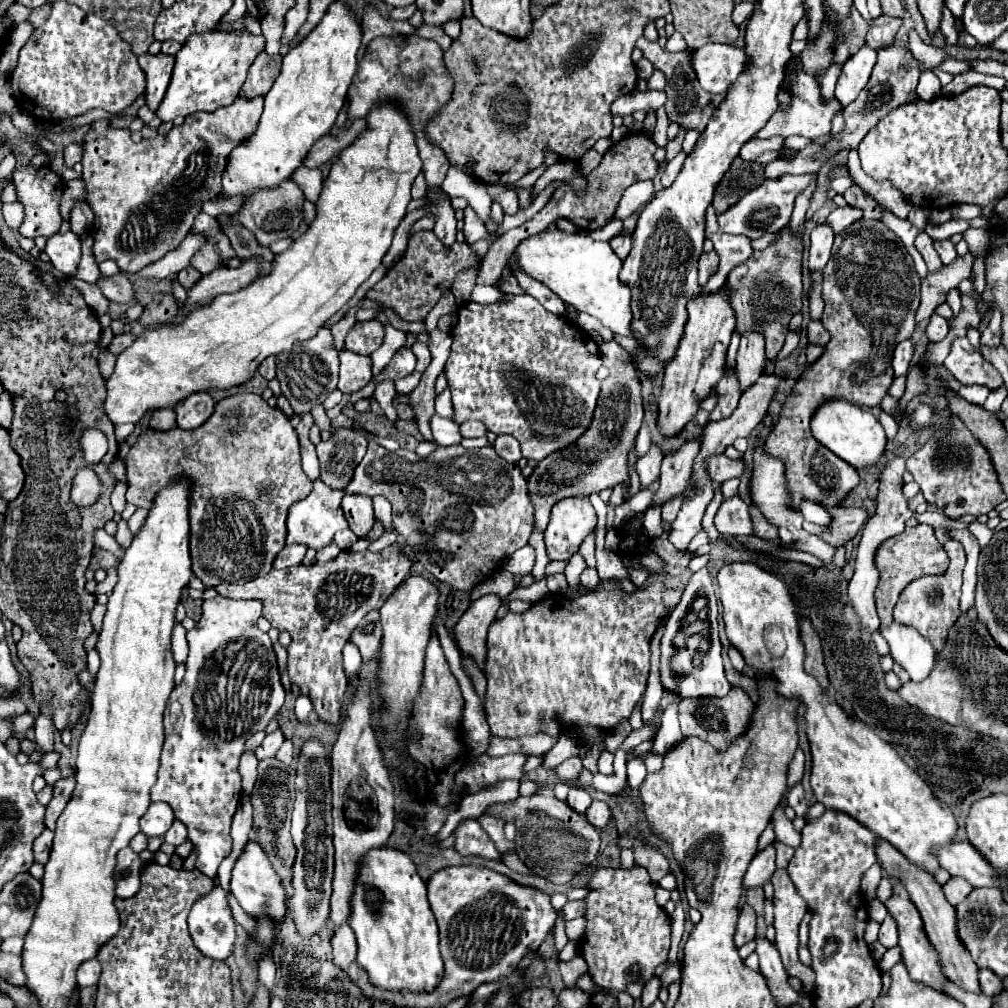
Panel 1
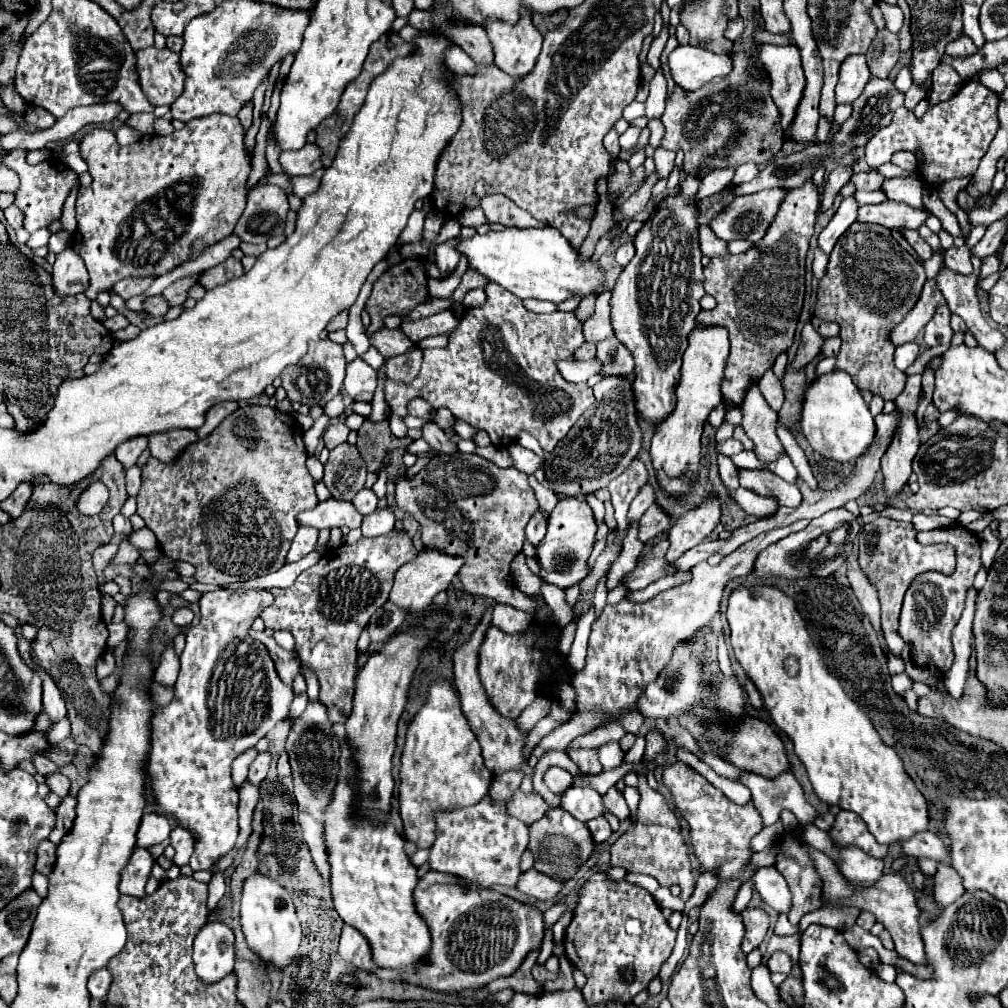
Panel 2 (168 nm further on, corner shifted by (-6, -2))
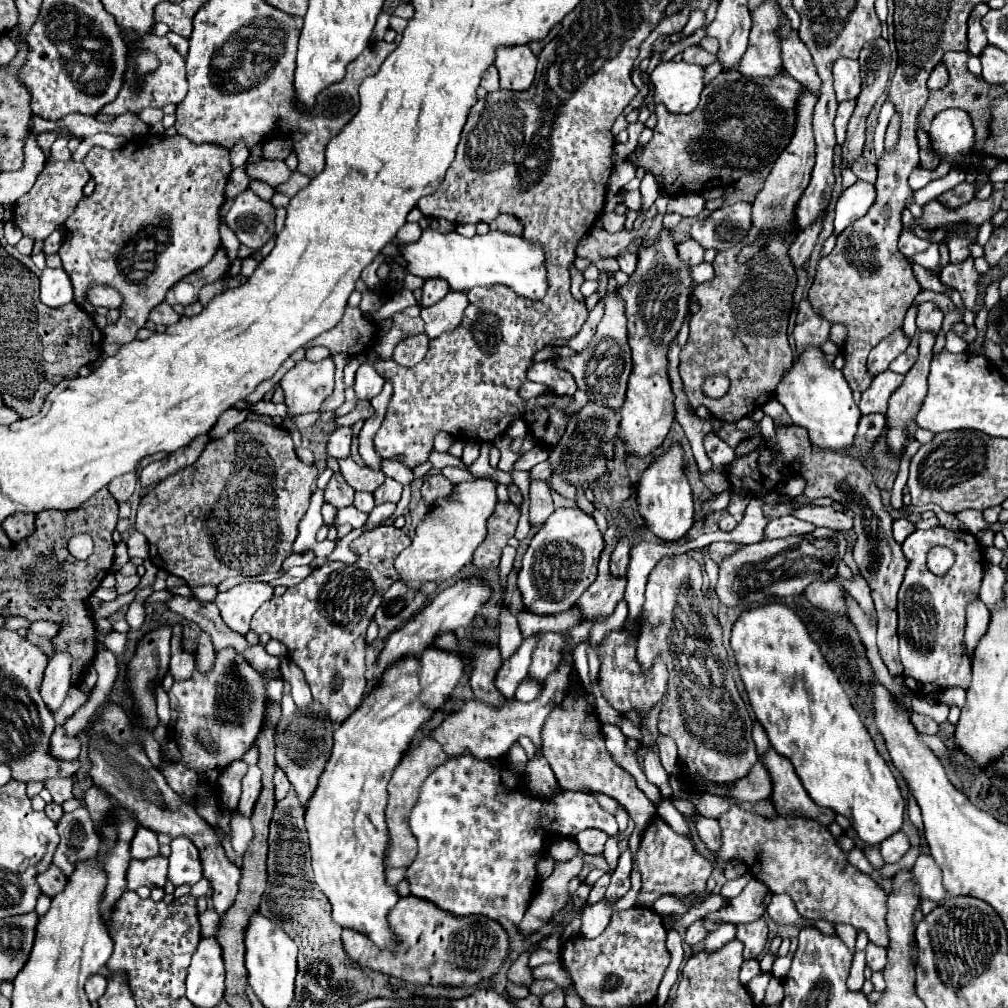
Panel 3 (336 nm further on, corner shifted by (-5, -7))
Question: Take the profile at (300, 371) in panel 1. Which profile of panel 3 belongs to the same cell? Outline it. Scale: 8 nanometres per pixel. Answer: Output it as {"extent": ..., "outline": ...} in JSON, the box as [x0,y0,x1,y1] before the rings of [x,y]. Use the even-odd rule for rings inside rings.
{"extent":[281,358,335,430],"outline":[[[305,358],[297,362],[293,370],[289,370],[281,388],[285,390],[287,416],[283,418],[283,426],[287,430],[295,430],[295,418],[307,412],[317,412],[323,400],[333,392],[335,382],[335,362],[333,358],[325,358],[321,362],[307,362]]]}

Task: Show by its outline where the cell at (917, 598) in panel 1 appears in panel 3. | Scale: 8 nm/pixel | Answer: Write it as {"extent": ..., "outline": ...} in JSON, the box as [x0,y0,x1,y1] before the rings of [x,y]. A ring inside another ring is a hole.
{"extent":[897,526,985,696],"outline":[[[937,526],[933,530],[915,530],[909,534],[901,544],[901,550],[909,560],[897,600],[901,662],[905,666],[903,678],[911,680],[907,688],[915,696],[927,696],[945,688],[967,690],[971,682],[971,658],[967,656],[963,642],[965,610],[967,604],[979,596],[983,580],[985,564],[981,544],[969,532],[951,532]],[[935,546],[945,546],[955,552],[955,564],[943,576],[925,572],[925,556]]]}

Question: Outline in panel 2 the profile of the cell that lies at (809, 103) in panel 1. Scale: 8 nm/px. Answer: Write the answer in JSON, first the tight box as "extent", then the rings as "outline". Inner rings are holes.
{"extent":[760,45,806,141],"outline":[[[760,45],[760,61],[766,67],[772,81],[770,95],[780,111],[778,125],[782,129],[782,139],[792,141],[788,131],[796,119],[796,111],[806,87],[800,51],[794,45]]]}

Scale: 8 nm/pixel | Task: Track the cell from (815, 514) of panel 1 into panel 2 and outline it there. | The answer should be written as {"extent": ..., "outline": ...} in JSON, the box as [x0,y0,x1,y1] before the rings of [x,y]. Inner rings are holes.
{"extent":[772,455,798,483],"outline":[[[784,455],[784,459],[776,461],[776,465],[772,465],[772,473],[774,475],[780,475],[784,481],[790,481],[790,483],[796,483],[798,481],[798,473],[792,465],[792,461]]]}

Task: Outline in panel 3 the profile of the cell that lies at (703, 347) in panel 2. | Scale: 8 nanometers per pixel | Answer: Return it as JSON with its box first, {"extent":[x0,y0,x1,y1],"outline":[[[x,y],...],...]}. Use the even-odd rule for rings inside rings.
{"extent":[637,446,693,542],"outline":[[[679,446],[669,448],[643,472],[637,486],[637,504],[647,530],[665,542],[681,540],[693,526],[693,492],[683,472],[683,456]]]}

